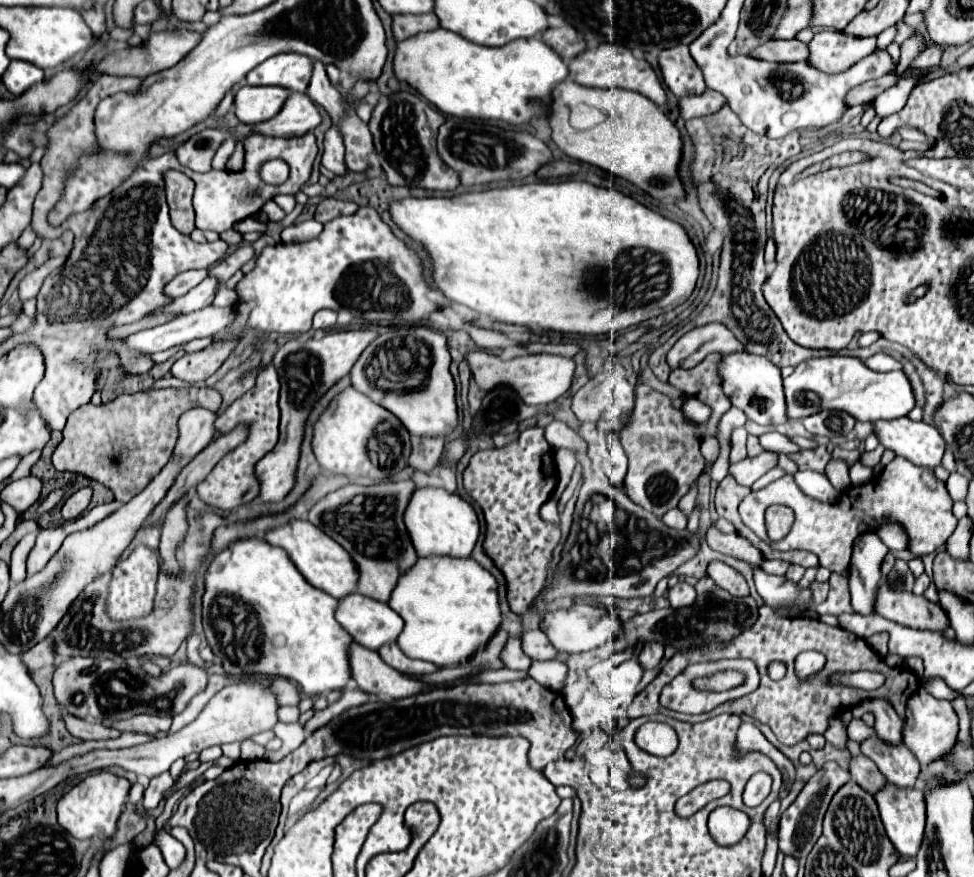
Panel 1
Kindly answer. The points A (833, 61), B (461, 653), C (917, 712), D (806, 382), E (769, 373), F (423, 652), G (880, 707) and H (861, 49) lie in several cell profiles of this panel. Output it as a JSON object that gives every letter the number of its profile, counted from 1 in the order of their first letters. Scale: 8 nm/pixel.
{"A":1,"B":2,"C":3,"D":4,"E":5,"F":2,"G":6,"H":1}

